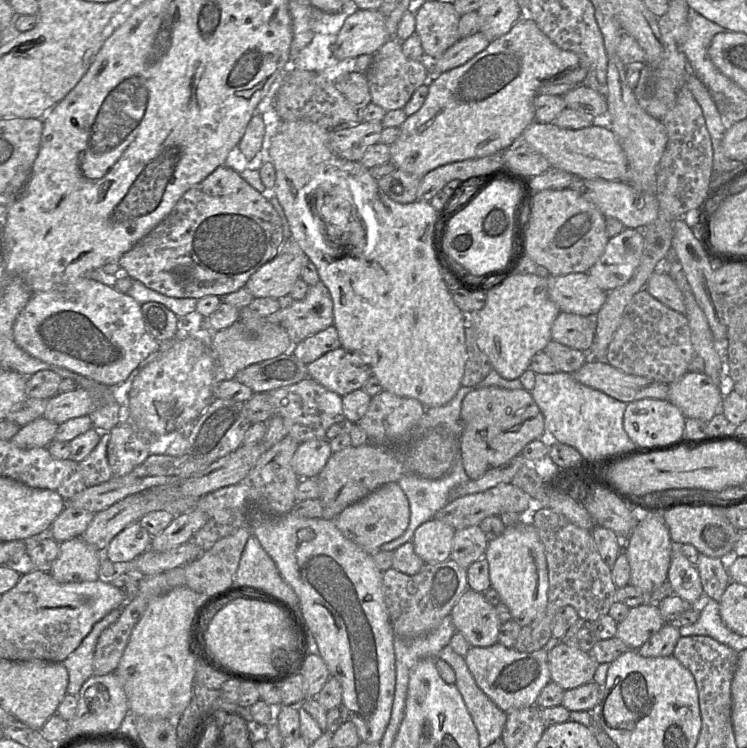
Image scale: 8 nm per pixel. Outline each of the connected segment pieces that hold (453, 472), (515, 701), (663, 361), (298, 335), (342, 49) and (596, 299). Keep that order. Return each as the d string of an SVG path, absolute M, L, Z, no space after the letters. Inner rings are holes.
M460 454L457 455L450 471L439 479L427 479L415 474L401 477L397 483L409 501L409 525L401 536L381 545L379 551L394 551L410 541L415 530L421 524L433 519L435 514L450 501L451 490L469 480Z
M500 643L490 647L470 647L464 657L477 686L505 713L535 705L542 689L551 682L548 652L519 652Z
M643 288L624 310L621 323L608 347L607 363L626 374L669 385L688 372L688 365L694 356L685 315L668 308Z
M321 281L310 285L301 300L278 300L281 308L267 318L285 329L293 345L333 325L333 301Z
M358 9L349 16L332 46L338 60L375 54L390 39L380 10Z
M587 272L549 275L548 294L561 312L581 316L596 316L607 296Z

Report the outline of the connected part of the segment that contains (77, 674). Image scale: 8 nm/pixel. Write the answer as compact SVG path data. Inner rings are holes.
M121 608L111 610L94 624L80 645L62 661L68 671L67 694L77 696L84 682L93 676L93 657L97 640L107 627L117 621Z

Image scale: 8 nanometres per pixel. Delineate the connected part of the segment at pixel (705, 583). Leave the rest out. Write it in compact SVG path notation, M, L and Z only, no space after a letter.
M700 554L694 566L698 571L704 593L719 603L731 581L725 566L721 562L721 558Z

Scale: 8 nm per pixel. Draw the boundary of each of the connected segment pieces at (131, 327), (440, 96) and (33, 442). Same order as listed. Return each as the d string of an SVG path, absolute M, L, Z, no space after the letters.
M87 277L55 286L47 291L33 292L13 324L13 337L17 346L29 355L106 386L116 386L125 382L151 353L161 348L161 343L145 326L140 303L128 294L119 292L114 286Z
M523 15L508 33L491 41L466 63L430 78L423 105L401 124L398 138L390 145L390 161L397 170L423 177L439 166L481 158L518 144L524 129L535 121L534 99L541 86L579 66L576 53L558 47L532 18Z
M44 417L21 427L10 441L21 449L47 447L54 441L59 424Z

